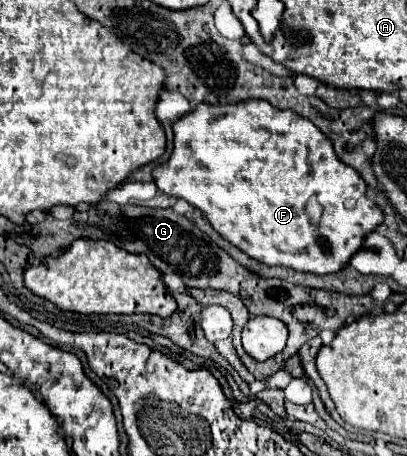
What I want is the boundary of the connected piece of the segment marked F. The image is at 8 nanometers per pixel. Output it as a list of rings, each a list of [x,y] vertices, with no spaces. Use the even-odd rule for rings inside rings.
[[[250,99],[250,101],[242,101],[242,103],[234,103],[234,105],[208,105],[202,103],[198,105],[192,113],[184,115],[182,119],[178,119],[174,123],[174,151],[168,163],[160,165],[154,169],[154,181],[158,185],[160,191],[164,191],[166,195],[172,197],[182,197],[186,199],[190,205],[198,207],[204,217],[210,221],[210,225],[232,245],[236,245],[238,249],[242,249],[248,257],[266,263],[266,265],[284,265],[296,271],[308,271],[308,273],[316,273],[316,275],[326,275],[326,273],[338,273],[342,271],[348,263],[350,257],[362,249],[364,239],[368,233],[372,233],[382,221],[384,221],[384,213],[382,209],[366,195],[366,183],[360,177],[360,173],[356,169],[352,169],[350,165],[338,161],[330,139],[312,125],[312,121],[300,117],[294,111],[282,111],[278,107],[272,107],[268,101],[258,101],[258,99]]]

